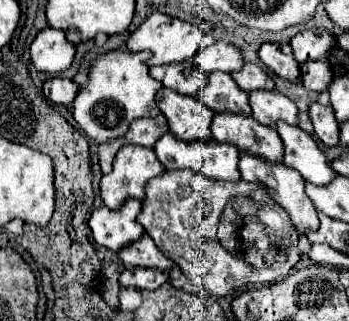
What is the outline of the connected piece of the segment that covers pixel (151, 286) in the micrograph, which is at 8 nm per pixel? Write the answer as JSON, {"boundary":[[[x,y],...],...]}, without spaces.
{"boundary":[[[125,268],[121,272],[119,284],[133,286],[137,290],[157,290],[167,280],[169,280],[169,272],[161,272],[157,268]]]}

